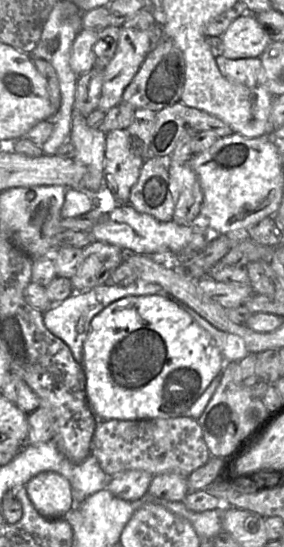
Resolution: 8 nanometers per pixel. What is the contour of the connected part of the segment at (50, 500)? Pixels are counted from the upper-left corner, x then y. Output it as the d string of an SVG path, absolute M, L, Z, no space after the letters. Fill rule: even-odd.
M41 472L25 487L29 500L37 512L45 518L64 518L73 509L71 484L57 472Z

